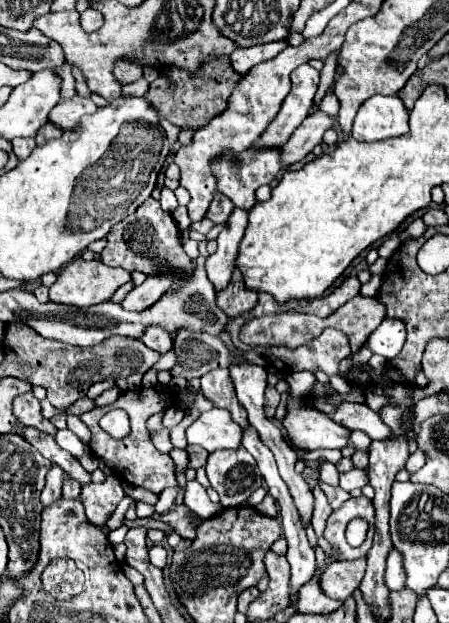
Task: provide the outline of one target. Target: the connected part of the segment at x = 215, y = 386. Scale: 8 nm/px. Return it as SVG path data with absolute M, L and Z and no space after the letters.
M211 370L201 378L201 390L205 394L205 398L213 400L217 408L225 408L231 412L233 420L241 426L247 428L247 412L243 410L243 406L239 404L239 400L235 398L235 388L233 382L229 378L229 370Z

